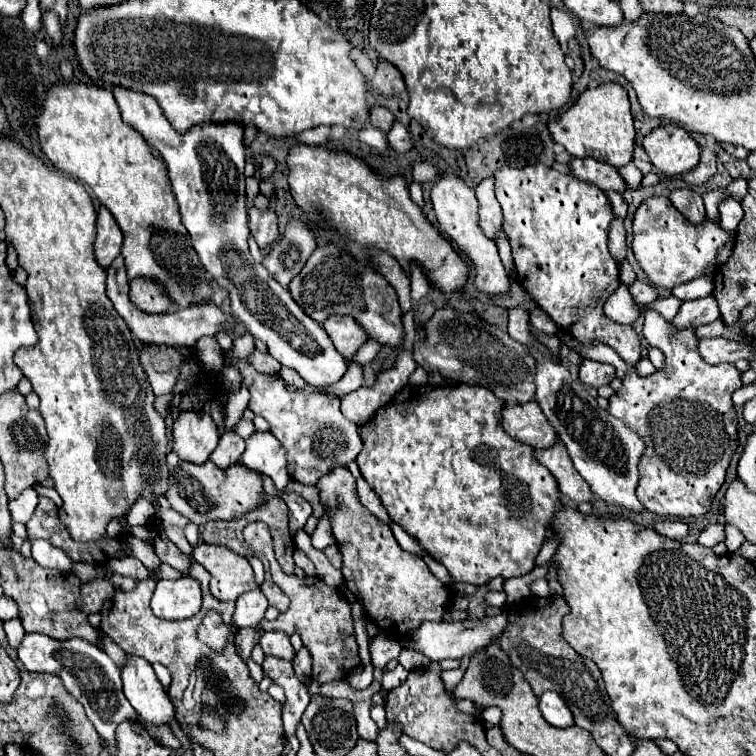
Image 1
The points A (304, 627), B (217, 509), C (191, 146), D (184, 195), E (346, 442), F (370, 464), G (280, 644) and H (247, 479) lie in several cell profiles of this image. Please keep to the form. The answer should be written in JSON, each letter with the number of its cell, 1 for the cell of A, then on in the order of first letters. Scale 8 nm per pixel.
{"A":1,"B":2,"C":3,"D":3,"E":4,"F":5,"G":6,"H":2}

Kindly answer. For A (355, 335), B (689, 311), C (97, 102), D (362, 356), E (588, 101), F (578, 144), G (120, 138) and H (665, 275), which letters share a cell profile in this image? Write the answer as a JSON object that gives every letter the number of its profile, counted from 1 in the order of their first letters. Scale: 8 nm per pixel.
{"A":1,"B":2,"C":3,"D":4,"E":5,"F":5,"G":3,"H":6}

